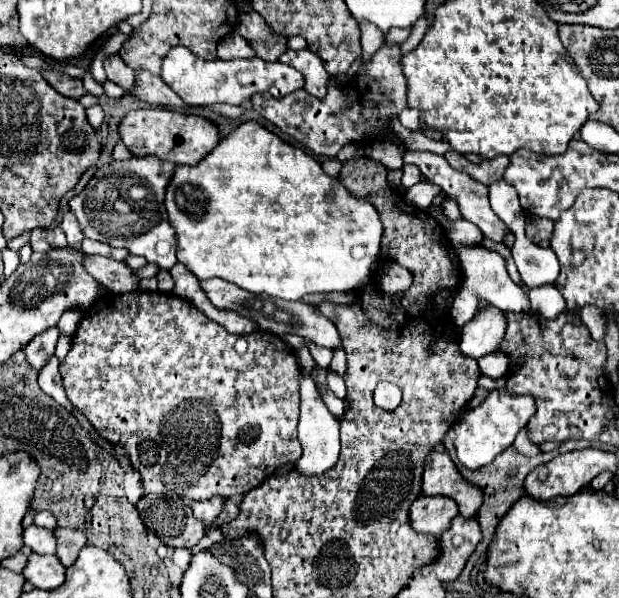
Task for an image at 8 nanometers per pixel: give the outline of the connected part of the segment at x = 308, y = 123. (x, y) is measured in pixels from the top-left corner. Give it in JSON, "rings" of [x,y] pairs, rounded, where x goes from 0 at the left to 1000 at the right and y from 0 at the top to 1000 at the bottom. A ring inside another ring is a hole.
{"rings":[[[622,72],[593,105],[593,125],[574,132],[574,145],[554,145],[544,132],[535,132],[525,169],[515,169],[496,152],[467,156],[460,166],[444,166],[441,159],[422,156],[409,162],[405,176],[415,189],[444,206],[454,219],[477,229],[493,249],[499,249],[512,263],[541,263],[557,239],[586,236],[590,219],[619,219],[628,192],[645,189],[658,176],[658,142],[654,125],[645,115],[645,95],[645,75],[628,79]],[[599,202],[612,202],[612,212],[606,216],[606,206]]]}

